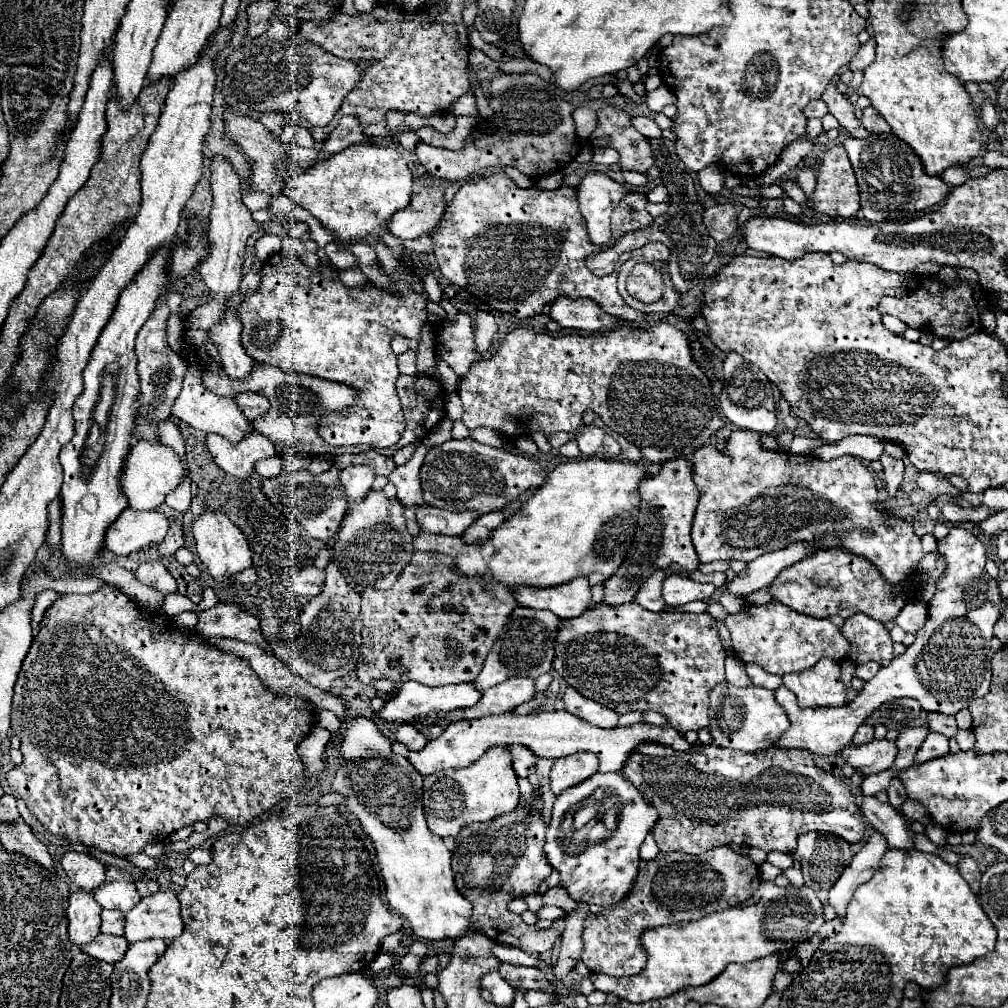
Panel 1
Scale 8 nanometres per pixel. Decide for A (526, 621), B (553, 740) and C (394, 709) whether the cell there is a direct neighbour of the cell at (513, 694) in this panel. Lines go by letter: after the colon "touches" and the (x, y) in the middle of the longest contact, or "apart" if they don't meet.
A: touches (507, 679)
B: touches (488, 715)
C: touches (475, 703)

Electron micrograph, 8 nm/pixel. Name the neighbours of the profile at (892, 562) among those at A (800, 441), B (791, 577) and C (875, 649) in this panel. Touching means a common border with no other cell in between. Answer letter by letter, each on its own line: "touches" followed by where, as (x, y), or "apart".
A: touches (800, 453)
B: touches (873, 566)
C: apart

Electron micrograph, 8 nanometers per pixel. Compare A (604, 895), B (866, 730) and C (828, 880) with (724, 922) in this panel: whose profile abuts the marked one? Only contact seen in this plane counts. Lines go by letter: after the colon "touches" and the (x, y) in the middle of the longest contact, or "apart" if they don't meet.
A: apart
B: apart
C: touches (811, 888)

